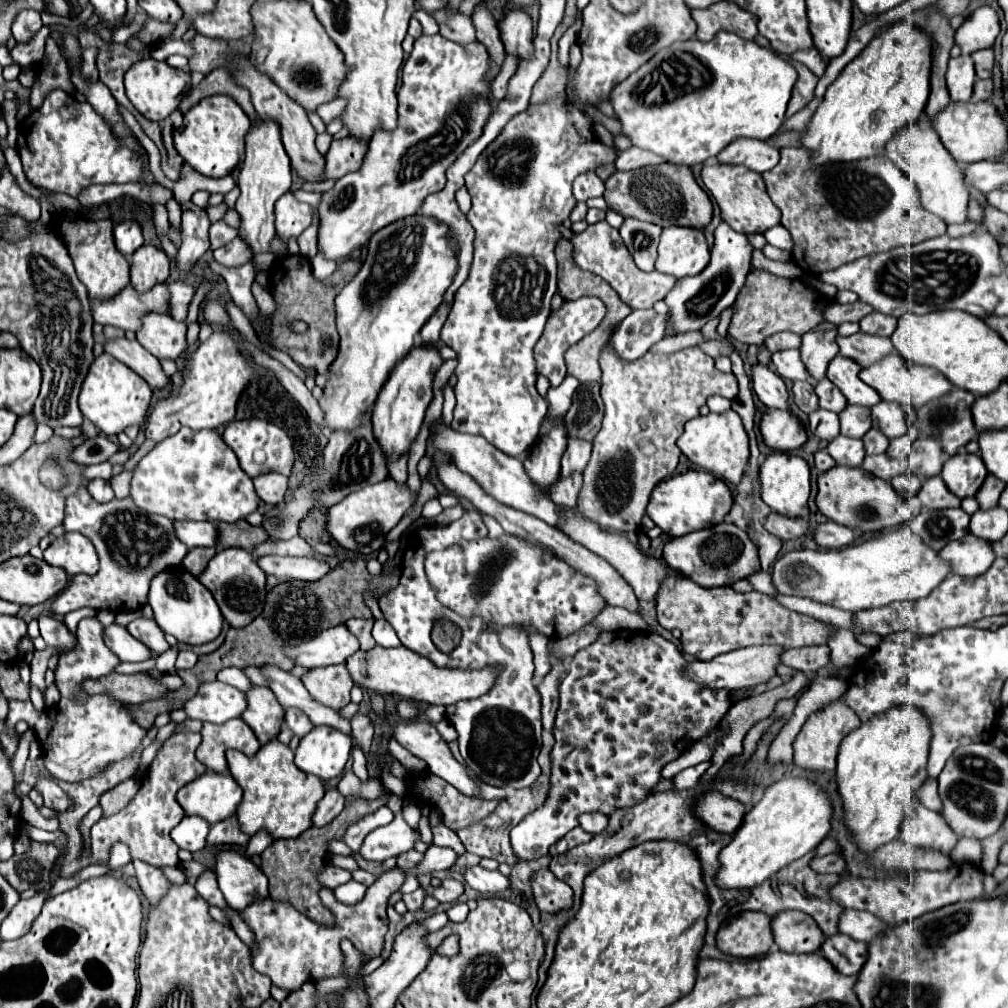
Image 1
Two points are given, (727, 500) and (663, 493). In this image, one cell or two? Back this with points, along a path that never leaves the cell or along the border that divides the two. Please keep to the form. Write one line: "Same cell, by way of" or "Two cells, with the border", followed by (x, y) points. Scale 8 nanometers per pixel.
Same cell, by way of (695, 499)

